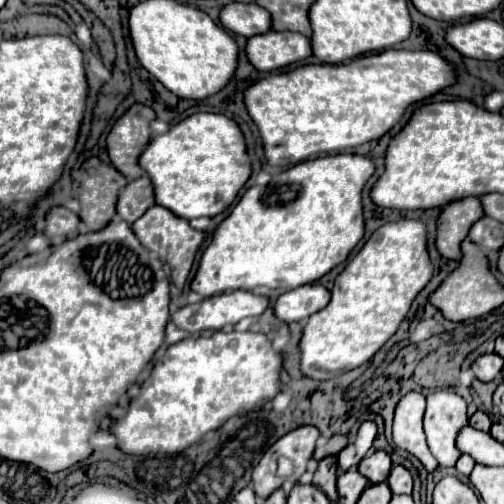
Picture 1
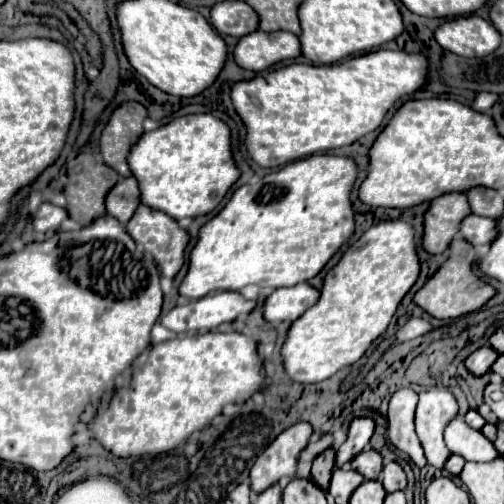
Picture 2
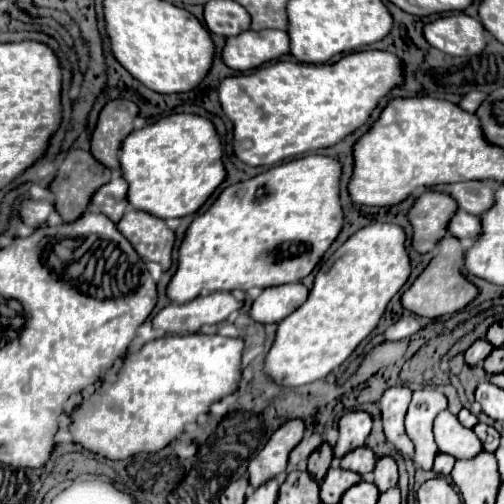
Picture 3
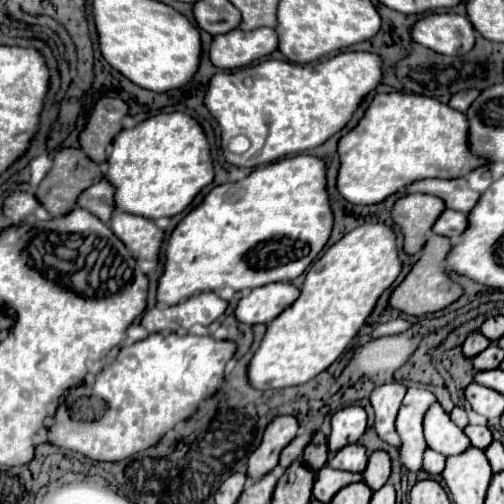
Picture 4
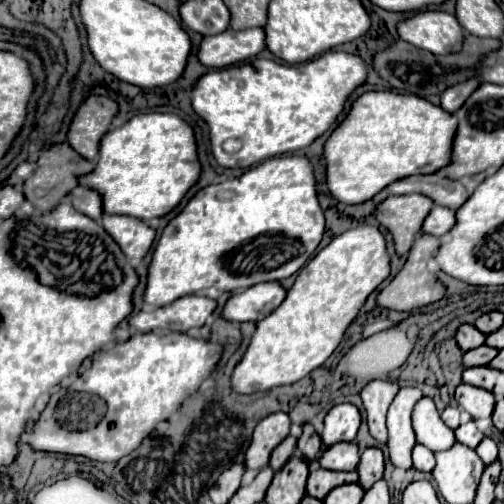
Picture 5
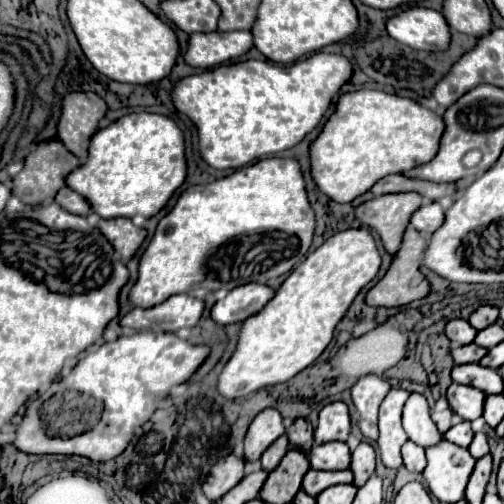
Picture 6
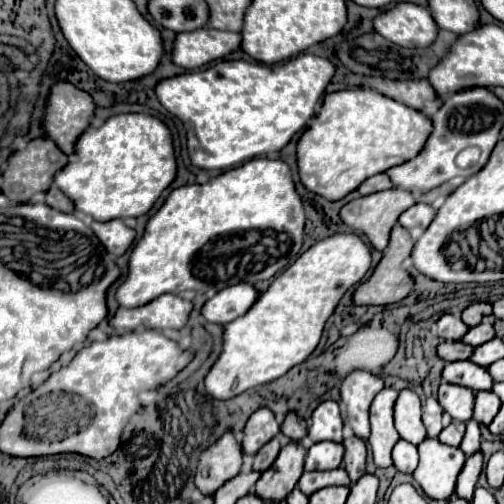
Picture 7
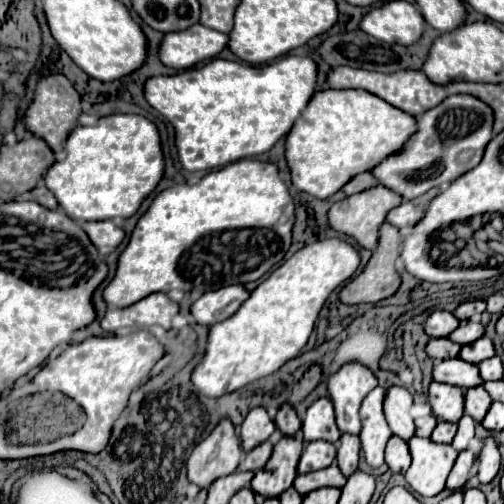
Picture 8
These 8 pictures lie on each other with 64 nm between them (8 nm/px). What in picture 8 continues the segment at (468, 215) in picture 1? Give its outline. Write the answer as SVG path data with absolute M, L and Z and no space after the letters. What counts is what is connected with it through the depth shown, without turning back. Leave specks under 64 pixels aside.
M372 186L356 196L346 196L344 200L336 202L330 206L328 210L328 226L340 234L350 236L360 248L368 248L372 250L376 246L376 238L378 238L378 226L384 222L384 216L390 208L400 204L400 196L394 194L392 190L384 188L384 186Z

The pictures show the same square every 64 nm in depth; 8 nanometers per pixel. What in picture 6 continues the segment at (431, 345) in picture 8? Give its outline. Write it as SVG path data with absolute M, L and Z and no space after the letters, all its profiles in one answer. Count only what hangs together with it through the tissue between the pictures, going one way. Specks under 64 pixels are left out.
M466 344L466 346L450 348L450 356L452 356L454 364L470 364L470 362L478 362L484 354L486 354L486 348L480 348L480 346L476 346L476 344Z

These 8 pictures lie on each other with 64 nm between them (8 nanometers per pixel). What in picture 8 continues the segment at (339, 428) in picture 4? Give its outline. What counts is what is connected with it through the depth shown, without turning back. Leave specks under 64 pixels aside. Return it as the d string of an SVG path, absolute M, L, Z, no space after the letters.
M318 398L308 406L306 416L302 420L302 438L304 442L312 440L338 442L340 430L336 428L334 422L334 408L330 398Z

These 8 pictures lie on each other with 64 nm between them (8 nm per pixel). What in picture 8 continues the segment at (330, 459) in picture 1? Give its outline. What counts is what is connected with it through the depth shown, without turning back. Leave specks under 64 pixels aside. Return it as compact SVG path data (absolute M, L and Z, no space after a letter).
M282 404L278 408L274 422L276 422L276 428L284 436L292 436L292 434L296 434L300 430L300 420L298 420L298 416L296 416L296 412L294 412L294 408L290 404Z

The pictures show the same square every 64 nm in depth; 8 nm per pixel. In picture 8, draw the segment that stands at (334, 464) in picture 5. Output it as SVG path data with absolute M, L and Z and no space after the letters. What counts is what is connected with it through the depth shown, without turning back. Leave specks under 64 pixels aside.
M316 440L316 442L308 442L304 446L304 452L300 456L300 464L298 464L298 474L306 474L306 472L314 472L320 468L326 468L332 464L336 456L336 446L324 440Z

